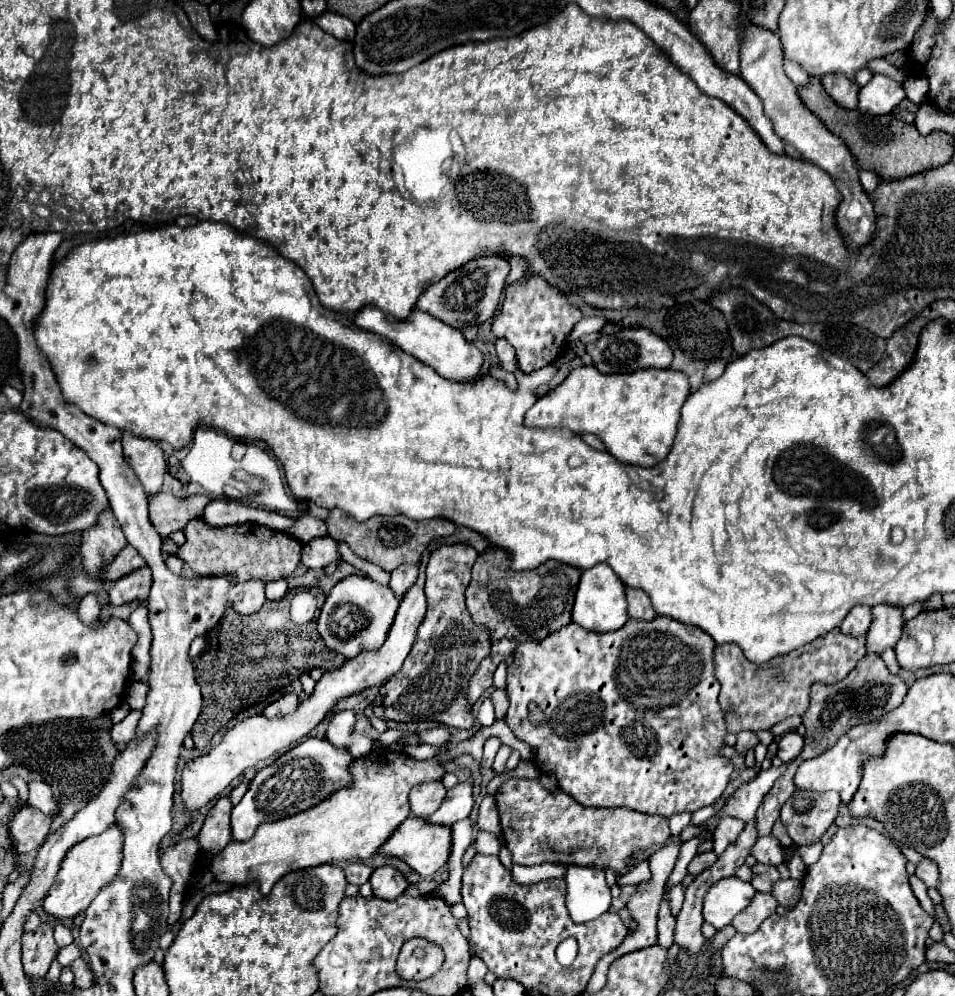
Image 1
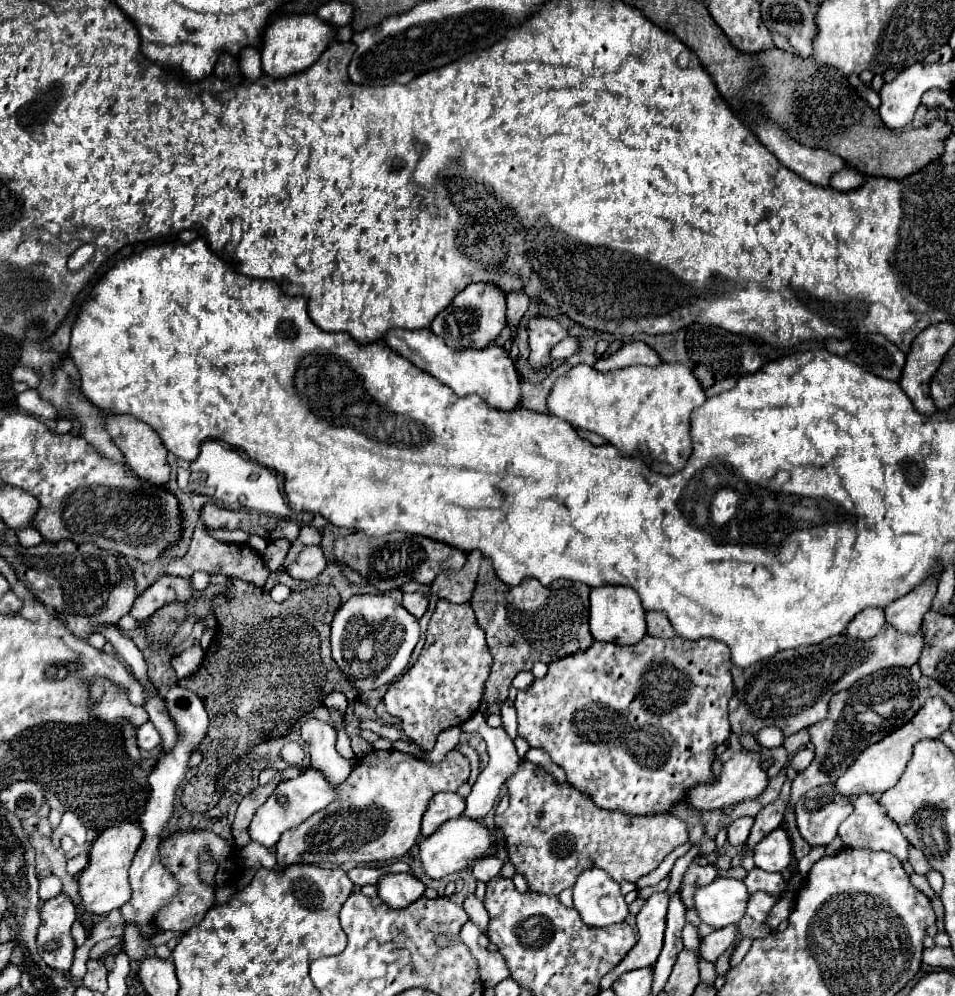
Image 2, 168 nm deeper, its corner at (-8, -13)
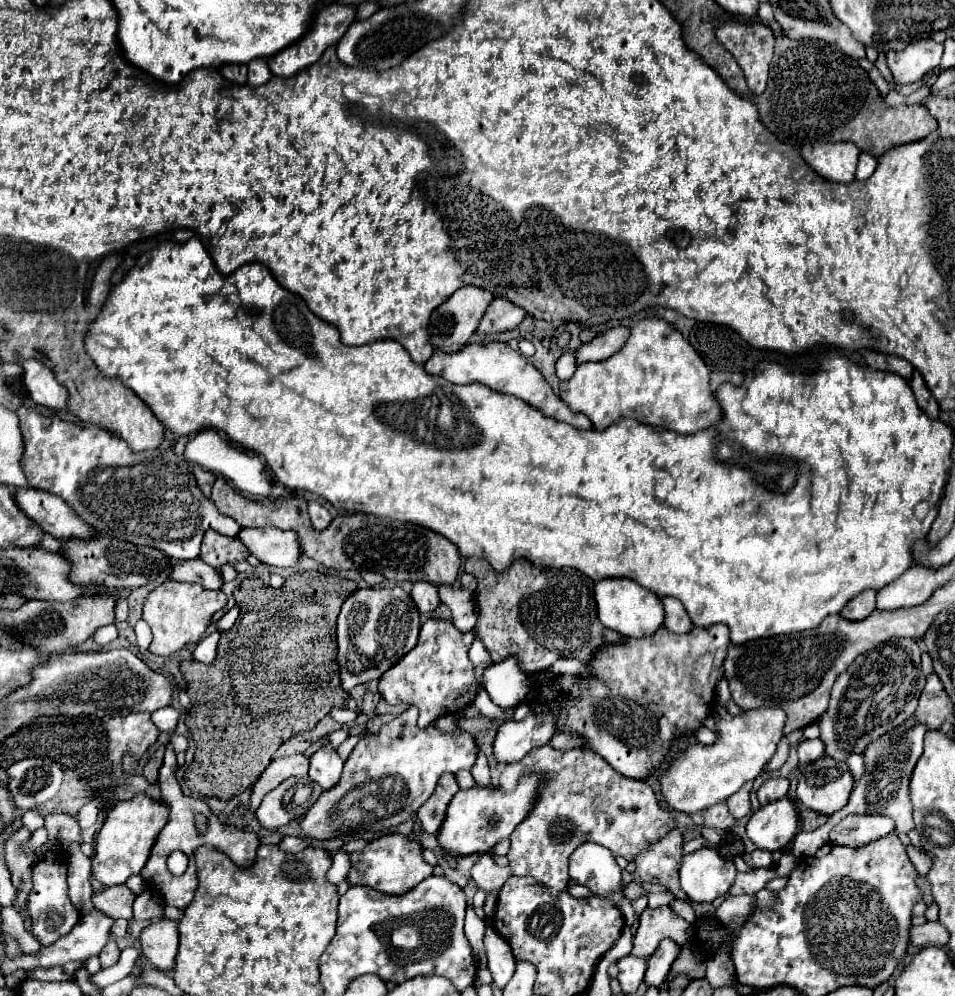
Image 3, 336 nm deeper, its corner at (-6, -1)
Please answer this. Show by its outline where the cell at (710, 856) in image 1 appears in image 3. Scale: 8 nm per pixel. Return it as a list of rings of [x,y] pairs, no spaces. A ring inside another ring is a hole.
[[[679,829],[669,831],[661,841],[645,849],[645,853],[637,855],[637,873],[641,881],[645,883],[661,883],[675,895],[675,899],[689,901],[685,893],[679,887],[679,863],[681,863],[681,847],[683,847],[683,837]]]

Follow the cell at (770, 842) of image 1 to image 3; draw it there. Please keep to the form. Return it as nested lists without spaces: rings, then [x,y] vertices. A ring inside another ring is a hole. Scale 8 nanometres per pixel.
[[[787,797],[771,801],[769,805],[761,805],[755,813],[751,813],[747,823],[749,839],[767,851],[783,849],[795,835],[799,827],[799,817],[795,803]]]

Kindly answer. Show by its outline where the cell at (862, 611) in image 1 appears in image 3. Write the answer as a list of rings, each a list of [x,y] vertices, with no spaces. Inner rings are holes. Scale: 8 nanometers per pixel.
[[[865,589],[865,593],[859,593],[857,597],[853,597],[853,601],[845,605],[845,609],[841,609],[841,615],[851,621],[861,621],[869,617],[873,611],[875,611],[875,591]]]

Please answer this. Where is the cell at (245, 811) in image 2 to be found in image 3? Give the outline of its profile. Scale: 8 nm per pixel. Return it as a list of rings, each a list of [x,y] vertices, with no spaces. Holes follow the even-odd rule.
[[[293,753],[289,757],[273,759],[251,791],[251,809],[257,809],[263,797],[277,785],[281,785],[285,779],[307,775],[307,769],[309,769],[309,757],[305,753]]]

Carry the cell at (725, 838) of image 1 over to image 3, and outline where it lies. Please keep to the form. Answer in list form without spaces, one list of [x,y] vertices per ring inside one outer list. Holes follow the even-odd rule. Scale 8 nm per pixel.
[[[749,783],[745,789],[733,793],[733,797],[729,797],[725,803],[729,807],[729,813],[735,817],[735,819],[743,819],[745,815],[751,813],[751,805],[749,805],[749,791],[751,791],[753,783]]]

